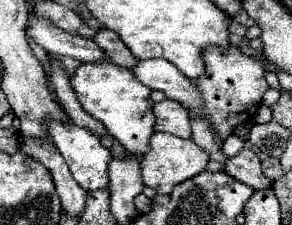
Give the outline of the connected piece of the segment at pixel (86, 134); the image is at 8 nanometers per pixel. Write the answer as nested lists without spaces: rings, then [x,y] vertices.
[[[71,120],[67,122],[49,122],[49,136],[61,156],[65,158],[73,178],[83,190],[101,190],[109,186],[109,176],[107,176],[107,164],[111,160],[111,150],[101,144],[97,134],[85,130],[83,126],[73,124]]]

